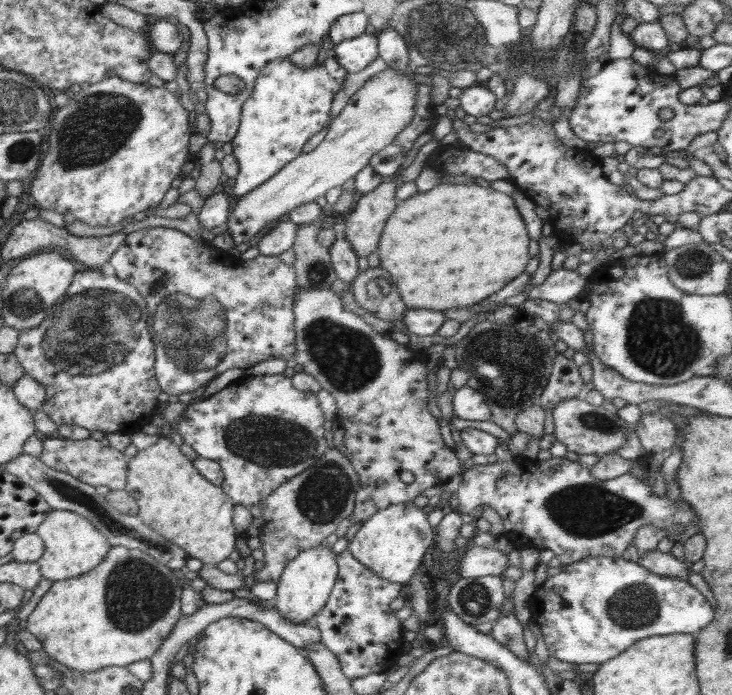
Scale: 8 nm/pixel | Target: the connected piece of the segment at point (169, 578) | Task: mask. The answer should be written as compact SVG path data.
M112 546L106 555L106 558L90 572L87 572L83 576L78 578L69 578L68 580L61 580L60 582L53 582L51 588L42 596L33 612L27 617L28 625L25 630L30 632L34 637L38 638L42 642L41 653L46 653L50 659L63 667L72 669L77 672L94 672L102 668L107 667L127 667L134 662L142 662L149 660L156 652L158 648L162 646L164 640L170 636L170 632L174 630L174 624L180 620L181 617L181 594L183 587L180 587L178 579L174 575L174 570L164 567L155 558L144 552L132 548L126 548L124 546Z

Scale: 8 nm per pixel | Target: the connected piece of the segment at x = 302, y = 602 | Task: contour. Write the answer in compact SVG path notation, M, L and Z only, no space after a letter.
M326 541L314 548L303 550L291 560L277 582L277 595L274 598L275 609L284 618L294 624L313 623L318 612L326 606L329 594L338 576L336 554L324 547Z

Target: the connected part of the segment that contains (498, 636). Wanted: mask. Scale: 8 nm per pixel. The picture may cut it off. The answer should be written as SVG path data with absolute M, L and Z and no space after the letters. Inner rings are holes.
M513 611L499 618L490 630L489 636L508 648L516 657L524 661L530 660L524 642L523 625L517 620Z

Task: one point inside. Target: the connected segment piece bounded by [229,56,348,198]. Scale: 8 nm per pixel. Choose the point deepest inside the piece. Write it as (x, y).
(289, 104)

